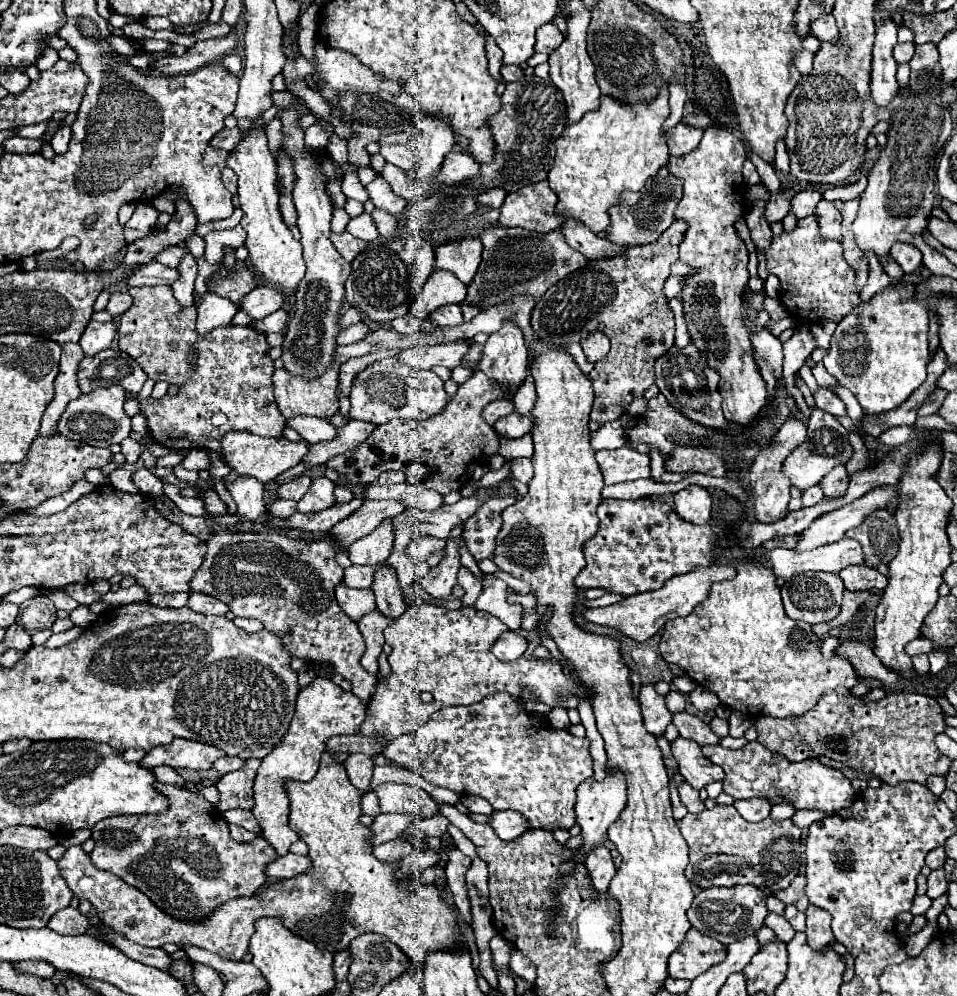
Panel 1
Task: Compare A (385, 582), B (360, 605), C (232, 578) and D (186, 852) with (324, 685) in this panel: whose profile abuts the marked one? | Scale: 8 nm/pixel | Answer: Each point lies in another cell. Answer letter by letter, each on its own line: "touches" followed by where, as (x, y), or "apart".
A: apart
B: apart
C: touches (357, 697)
D: touches (270, 845)

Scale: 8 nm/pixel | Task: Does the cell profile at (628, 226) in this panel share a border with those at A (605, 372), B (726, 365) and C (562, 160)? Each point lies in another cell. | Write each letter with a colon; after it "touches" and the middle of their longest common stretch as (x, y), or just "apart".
A: touches (652, 242)
B: touches (682, 189)
C: touches (629, 190)

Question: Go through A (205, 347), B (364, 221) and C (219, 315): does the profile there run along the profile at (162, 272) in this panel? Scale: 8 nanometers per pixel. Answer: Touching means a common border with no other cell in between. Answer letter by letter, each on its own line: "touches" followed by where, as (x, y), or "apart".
A: touches (151, 285)
B: apart
C: apart

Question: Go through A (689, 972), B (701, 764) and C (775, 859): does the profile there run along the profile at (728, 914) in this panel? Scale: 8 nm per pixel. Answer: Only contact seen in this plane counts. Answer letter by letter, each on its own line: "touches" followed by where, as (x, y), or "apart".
A: touches (709, 935)
B: apart
C: touches (737, 884)

